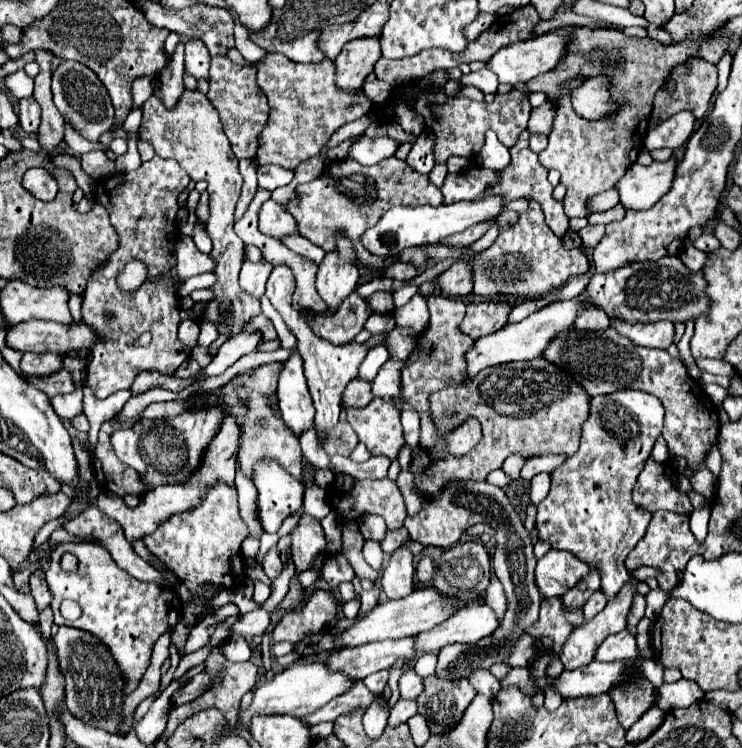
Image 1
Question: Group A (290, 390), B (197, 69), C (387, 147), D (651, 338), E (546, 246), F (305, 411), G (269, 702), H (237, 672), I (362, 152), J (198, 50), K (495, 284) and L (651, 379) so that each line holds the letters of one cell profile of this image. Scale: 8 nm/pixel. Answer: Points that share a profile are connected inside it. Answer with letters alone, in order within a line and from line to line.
A F
B J
C I
D
E K
G
H
L

